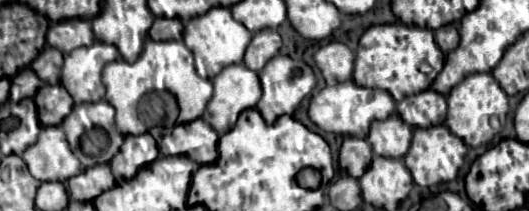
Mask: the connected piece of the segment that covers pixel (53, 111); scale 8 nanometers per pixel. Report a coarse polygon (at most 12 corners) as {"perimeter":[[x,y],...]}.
{"perimeter":[[45,83],[35,95],[41,125],[59,125],[73,99],[61,87]]}

